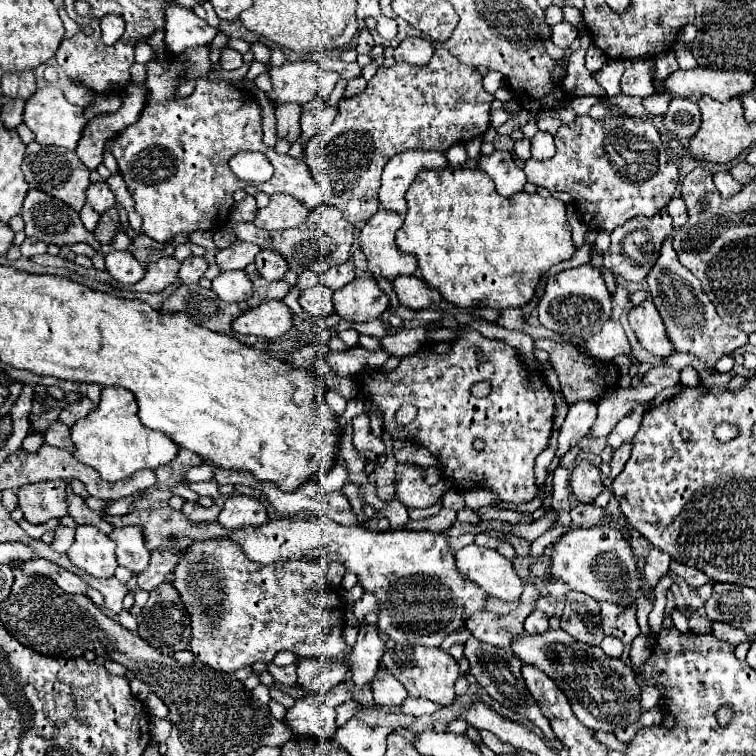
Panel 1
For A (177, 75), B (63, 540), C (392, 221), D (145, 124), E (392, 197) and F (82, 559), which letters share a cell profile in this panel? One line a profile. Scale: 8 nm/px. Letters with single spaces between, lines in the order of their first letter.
A D
B
C
E
F

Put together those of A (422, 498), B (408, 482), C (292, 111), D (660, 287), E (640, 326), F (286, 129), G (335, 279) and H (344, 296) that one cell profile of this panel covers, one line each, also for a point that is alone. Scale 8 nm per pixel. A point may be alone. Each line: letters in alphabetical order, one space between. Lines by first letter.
A B
C F
D
E
G
H

